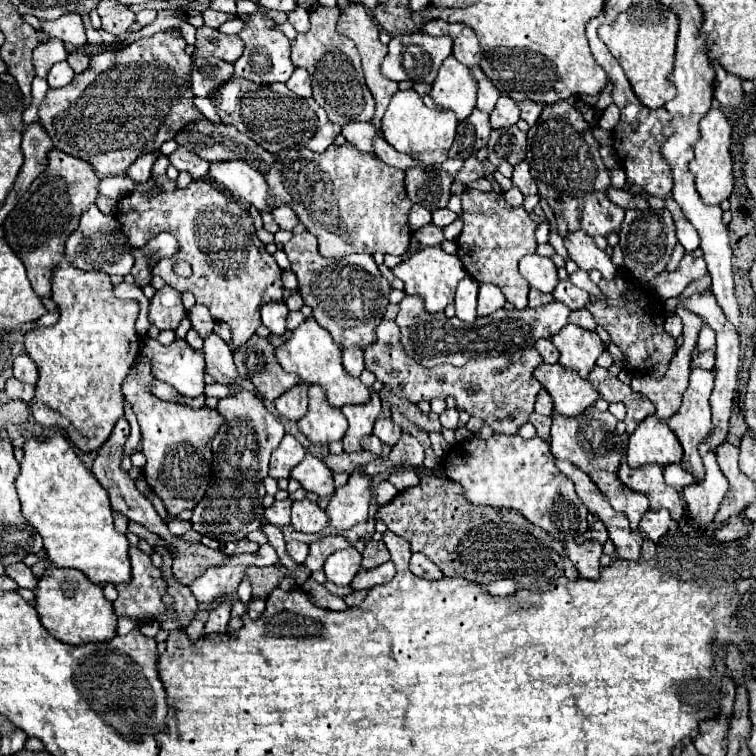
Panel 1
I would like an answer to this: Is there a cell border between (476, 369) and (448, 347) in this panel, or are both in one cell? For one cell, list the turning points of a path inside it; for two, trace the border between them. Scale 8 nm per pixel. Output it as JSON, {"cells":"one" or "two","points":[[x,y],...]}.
{"cells":"two","points":[[410,356],[426,367],[441,364],[452,364],[453,366],[461,367],[467,364],[469,360],[480,357],[497,357],[513,354]]}

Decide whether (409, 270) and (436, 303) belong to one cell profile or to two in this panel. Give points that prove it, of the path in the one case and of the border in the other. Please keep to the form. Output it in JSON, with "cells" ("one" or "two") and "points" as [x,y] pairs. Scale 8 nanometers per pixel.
{"cells":"one","points":[[430,294]]}

